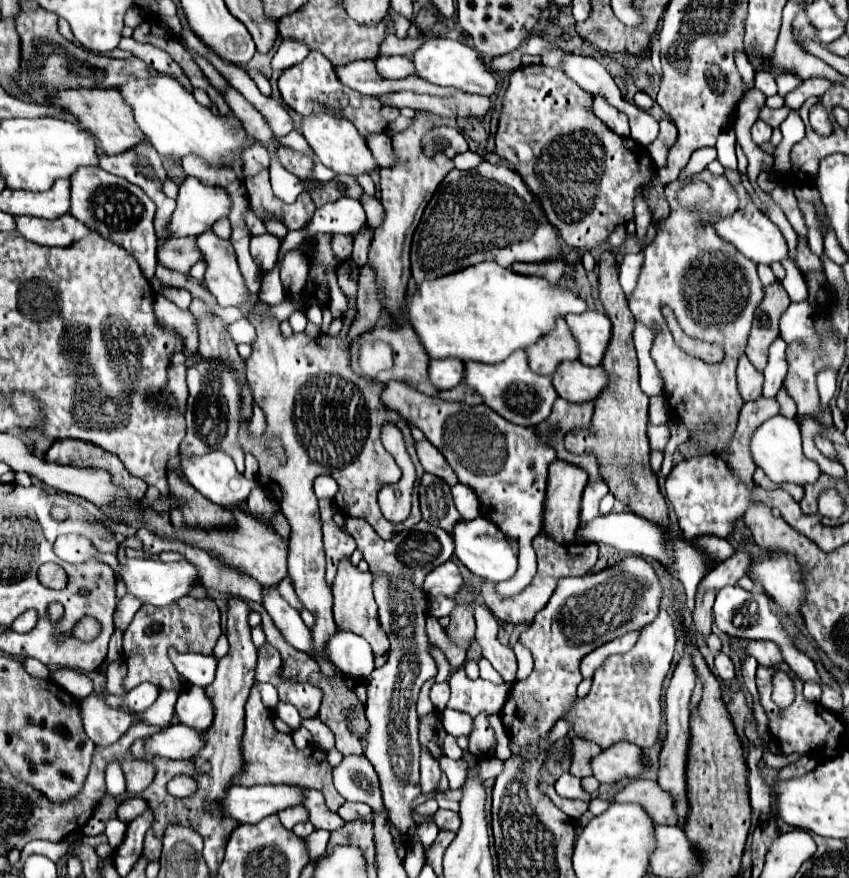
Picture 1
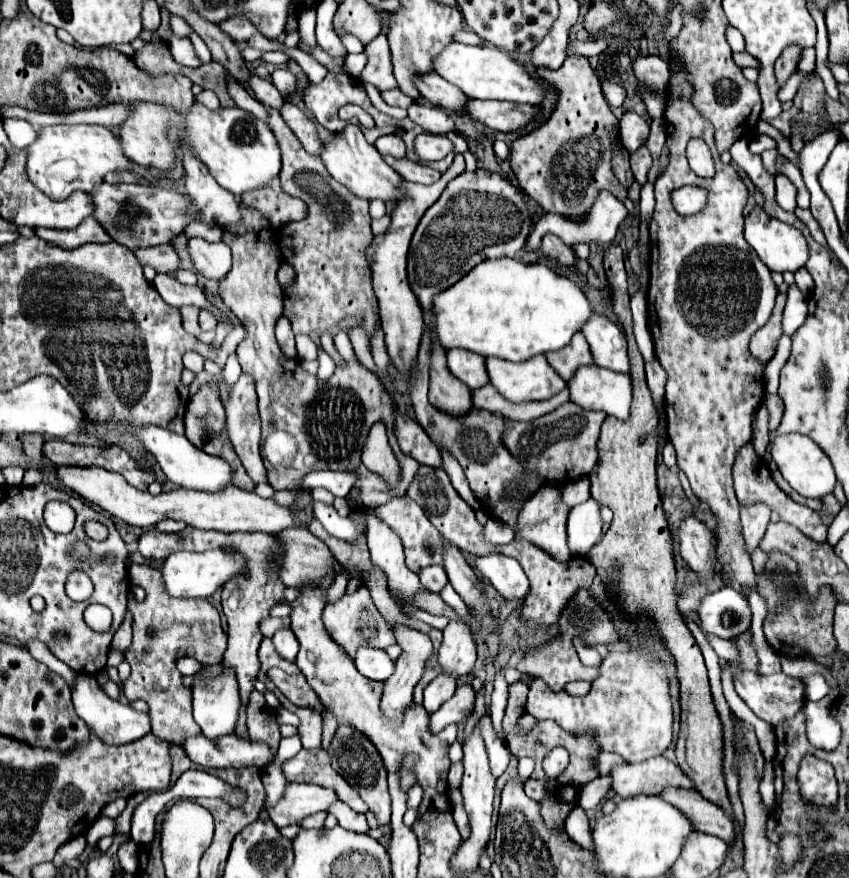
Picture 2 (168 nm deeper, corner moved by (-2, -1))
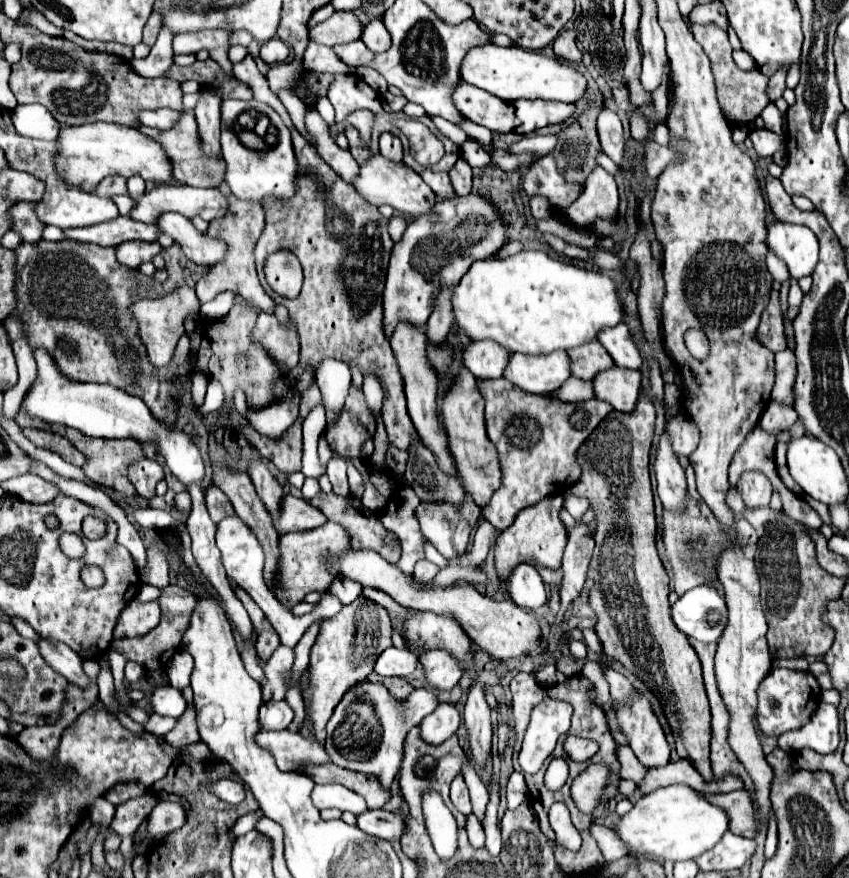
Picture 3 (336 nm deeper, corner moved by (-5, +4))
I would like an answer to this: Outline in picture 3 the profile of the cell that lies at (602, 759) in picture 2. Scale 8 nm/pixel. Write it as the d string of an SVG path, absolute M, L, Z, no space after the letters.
M617 746L617 760L621 764L621 778L629 778L637 783L645 776L645 766L633 756L633 750L629 746Z

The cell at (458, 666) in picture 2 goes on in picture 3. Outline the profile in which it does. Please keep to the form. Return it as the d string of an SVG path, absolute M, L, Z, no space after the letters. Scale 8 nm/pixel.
M429 650L423 652L419 656L423 668L425 668L425 676L427 682L435 688L453 688L461 676L463 676L463 668L459 666L459 662L455 662L455 658L451 658L451 654L447 654L447 650Z

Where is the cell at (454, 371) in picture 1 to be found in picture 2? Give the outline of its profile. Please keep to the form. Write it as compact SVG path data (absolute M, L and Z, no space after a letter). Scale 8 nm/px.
M450 349L448 367L450 367L452 375L462 379L470 389L480 389L490 381L484 355L478 355L478 353L466 351L466 349Z

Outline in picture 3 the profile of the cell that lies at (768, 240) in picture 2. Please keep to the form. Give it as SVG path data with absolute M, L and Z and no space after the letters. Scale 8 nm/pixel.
M773 220L767 224L767 246L787 264L791 278L813 274L819 242L807 226Z

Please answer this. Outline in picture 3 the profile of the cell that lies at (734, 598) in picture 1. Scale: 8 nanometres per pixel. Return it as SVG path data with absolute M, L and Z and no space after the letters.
M695 586L671 606L671 616L689 638L717 642L727 626L725 598L715 586Z

